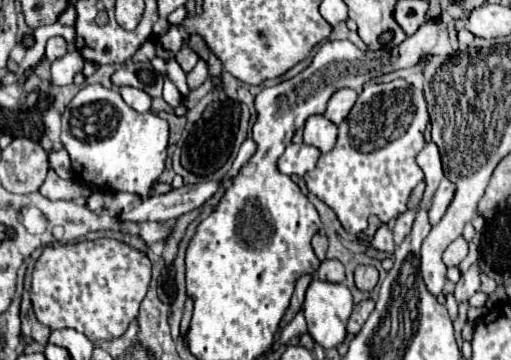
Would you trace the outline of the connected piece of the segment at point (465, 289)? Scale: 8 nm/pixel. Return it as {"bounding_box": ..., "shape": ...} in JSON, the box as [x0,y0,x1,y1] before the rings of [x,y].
{"bounding_box":[455,264,479,302],"shape":[[[473,264],[473,266],[461,276],[461,280],[457,282],[457,286],[455,286],[455,300],[457,300],[457,302],[465,302],[465,300],[469,300],[477,290],[479,290],[479,268],[477,268],[477,264]]]}

